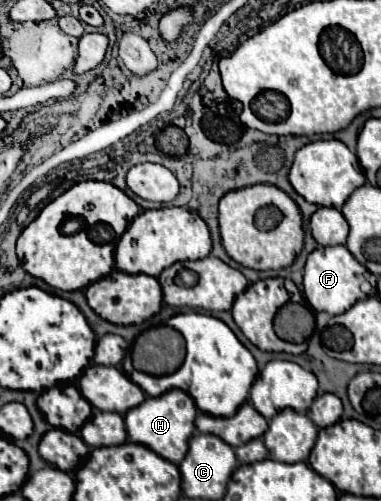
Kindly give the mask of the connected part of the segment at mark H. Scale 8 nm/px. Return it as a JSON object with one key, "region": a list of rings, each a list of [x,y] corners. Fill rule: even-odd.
{"region":[[[173,389],[159,397],[147,397],[139,407],[133,407],[125,415],[125,427],[133,443],[145,445],[153,449],[157,455],[161,455],[163,459],[179,465],[183,461],[183,455],[187,453],[189,439],[195,433],[195,417],[197,417],[197,407],[191,395]]]}

